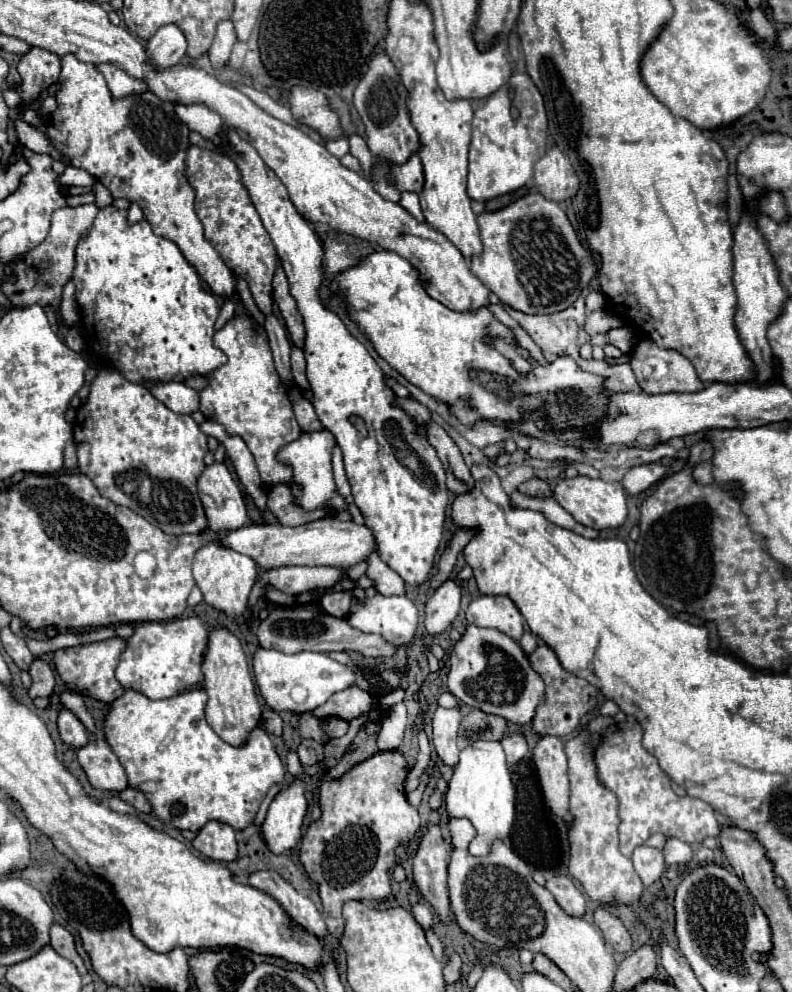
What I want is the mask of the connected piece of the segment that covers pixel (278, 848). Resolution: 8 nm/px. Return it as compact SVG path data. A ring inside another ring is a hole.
M294 781L290 787L282 789L276 799L272 801L266 821L262 823L262 835L268 843L272 853L290 851L300 835L302 835L302 821L306 815L306 797L304 797L304 783Z

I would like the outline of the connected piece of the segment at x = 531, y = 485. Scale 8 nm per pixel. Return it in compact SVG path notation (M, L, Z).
M528 479L526 483L522 483L520 487L518 487L522 493L526 493L526 495L532 495L532 497L552 497L552 489L550 489L550 485L546 483L546 481L542 481L542 479Z

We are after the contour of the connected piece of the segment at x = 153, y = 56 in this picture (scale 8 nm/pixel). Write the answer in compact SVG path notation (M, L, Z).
M164 25L158 33L146 43L146 55L150 57L152 69L170 69L178 65L186 53L186 39L176 25Z

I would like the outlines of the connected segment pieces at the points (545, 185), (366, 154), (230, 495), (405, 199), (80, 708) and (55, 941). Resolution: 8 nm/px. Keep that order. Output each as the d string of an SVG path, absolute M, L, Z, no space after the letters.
M554 145L534 165L536 189L550 201L566 201L578 193L578 175L570 165L570 159Z
M358 135L350 137L350 153L360 161L364 175L370 177L372 175L372 169L374 169L374 159L372 159L372 153L368 151L366 141L362 137L358 137Z
M214 463L202 471L198 495L212 531L234 531L248 521L240 487L225 463Z
M404 191L402 197L400 197L400 205L418 221L424 221L424 215L420 211L420 201L418 201L418 195L416 193L410 193L410 191Z
M64 691L64 693L58 695L58 699L60 699L60 703L62 703L66 709L70 709L70 711L82 721L82 725L86 727L88 733L94 731L94 719L90 717L90 713L88 713L88 709L86 709L86 703L84 703L84 699L82 699L80 695L70 693L70 691Z
M54 923L54 925L50 927L50 945L54 947L54 951L56 951L58 955L62 955L62 957L66 957L68 961L72 961L72 963L76 965L76 969L78 969L80 975L86 973L86 967L84 967L80 955L76 953L74 937L72 937L64 927L60 927L58 923Z

